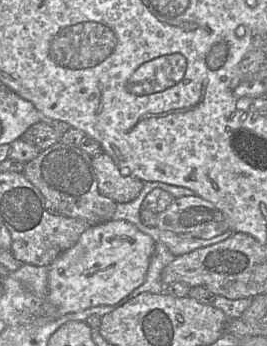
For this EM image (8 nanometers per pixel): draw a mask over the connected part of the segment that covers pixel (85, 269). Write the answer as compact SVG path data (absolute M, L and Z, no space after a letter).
M111 219L90 225L73 246L63 251L49 265L47 303L54 309L55 315L63 315L120 302L145 281L155 243L149 235L125 220Z

